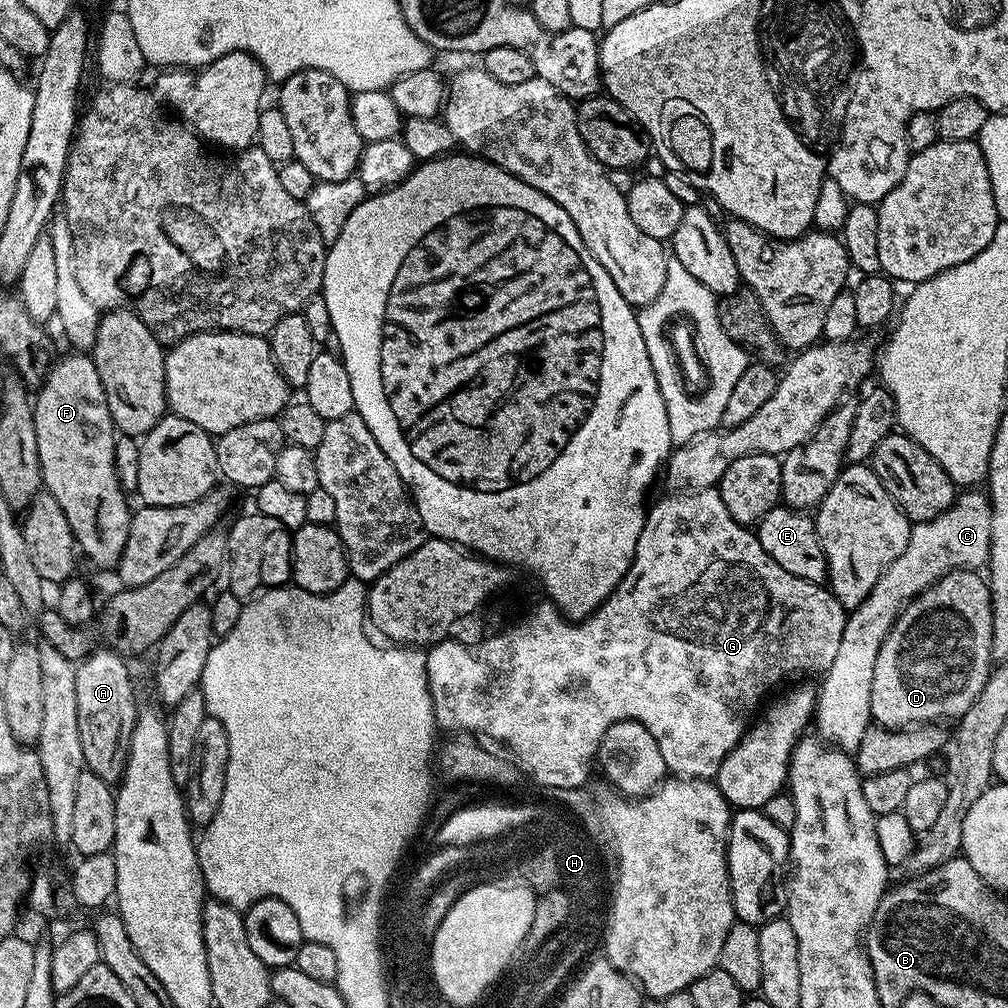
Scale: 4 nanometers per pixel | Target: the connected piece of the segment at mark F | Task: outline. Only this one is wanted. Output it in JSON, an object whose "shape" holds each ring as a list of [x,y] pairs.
{"shape":[[[69,354],[57,359],[49,367],[48,375],[44,377],[38,391],[40,393],[37,394],[36,400],[34,396],[32,404],[32,417],[43,487],[54,498],[58,498],[58,506],[62,506],[66,514],[66,522],[70,522],[70,530],[76,536],[79,551],[83,555],[85,552],[98,567],[111,569],[120,562],[120,555],[128,537],[128,527],[132,521],[132,512],[120,490],[122,480],[115,461],[112,415],[91,355]]]}

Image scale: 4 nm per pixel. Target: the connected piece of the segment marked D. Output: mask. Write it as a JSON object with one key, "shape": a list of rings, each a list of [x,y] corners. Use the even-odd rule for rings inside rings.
{"shape":[[[956,568],[953,572],[948,572],[938,582],[934,582],[922,594],[918,594],[914,599],[908,601],[900,611],[899,618],[894,622],[894,626],[888,631],[888,637],[882,642],[878,650],[878,658],[874,662],[874,682],[872,683],[872,697],[870,698],[870,710],[872,719],[881,728],[889,730],[908,730],[913,726],[922,724],[940,724],[948,722],[944,720],[959,721],[966,710],[978,698],[978,694],[984,689],[984,684],[988,681],[988,674],[994,668],[992,658],[992,635],[994,634],[994,622],[992,621],[992,591],[988,589],[987,579],[979,571],[970,568]]]}

